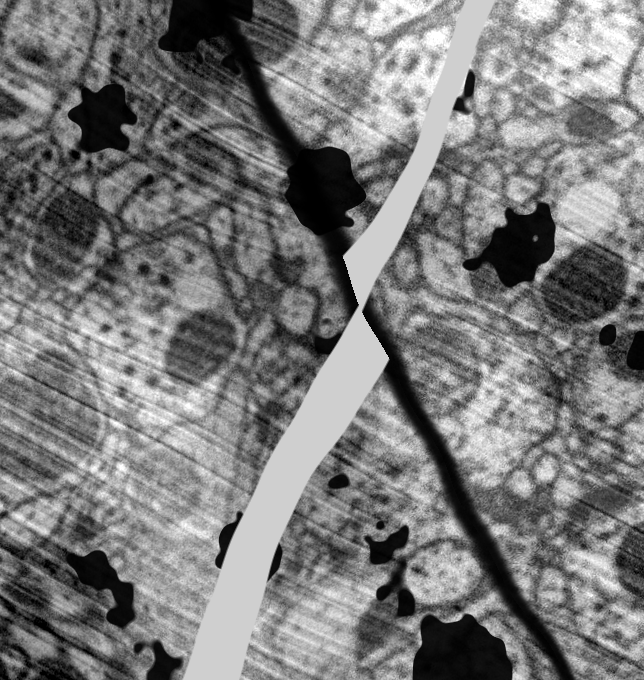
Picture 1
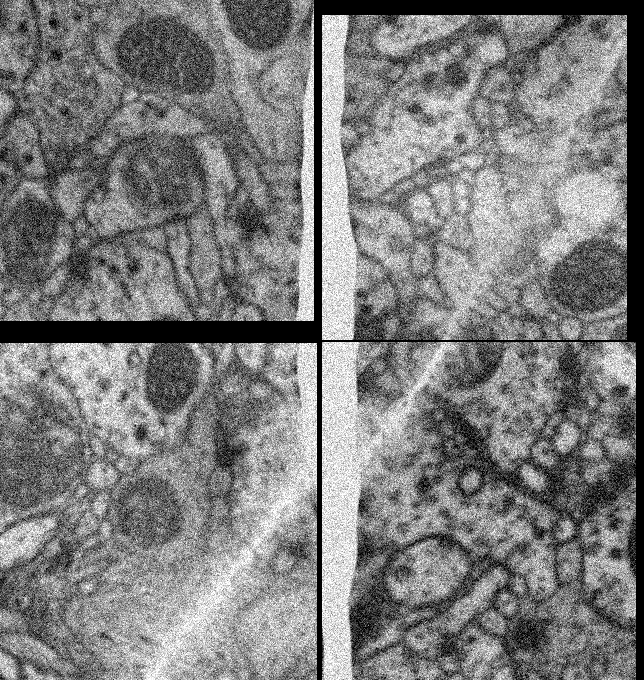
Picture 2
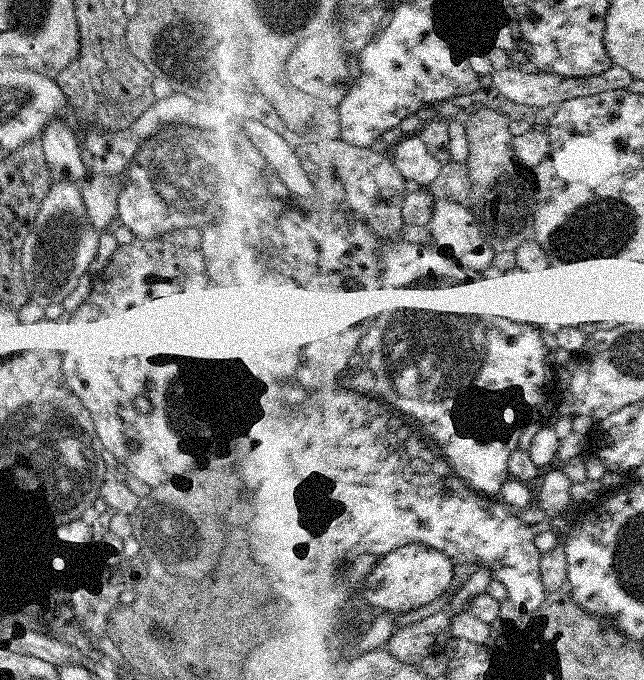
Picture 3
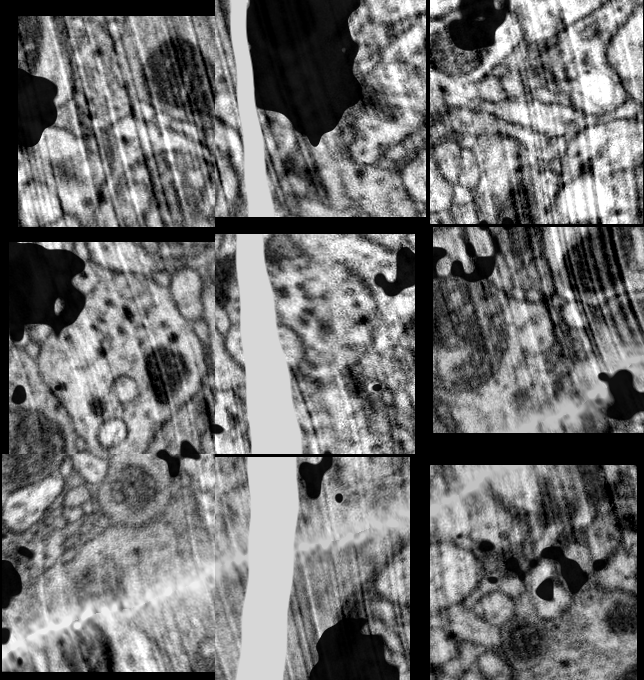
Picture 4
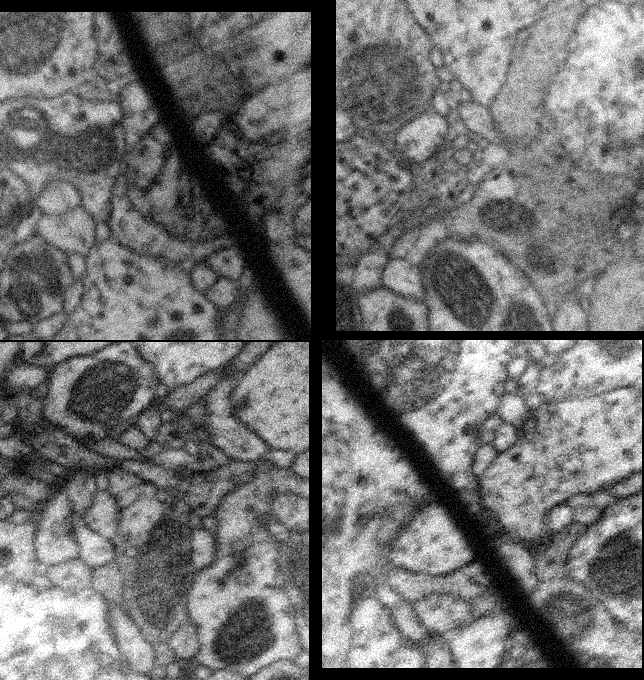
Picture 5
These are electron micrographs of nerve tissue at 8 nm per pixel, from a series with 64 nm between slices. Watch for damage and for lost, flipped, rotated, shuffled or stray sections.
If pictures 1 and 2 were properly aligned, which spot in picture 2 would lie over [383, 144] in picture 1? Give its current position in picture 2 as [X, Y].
[417, 160]

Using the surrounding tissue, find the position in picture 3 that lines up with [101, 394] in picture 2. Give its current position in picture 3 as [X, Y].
[119, 413]

